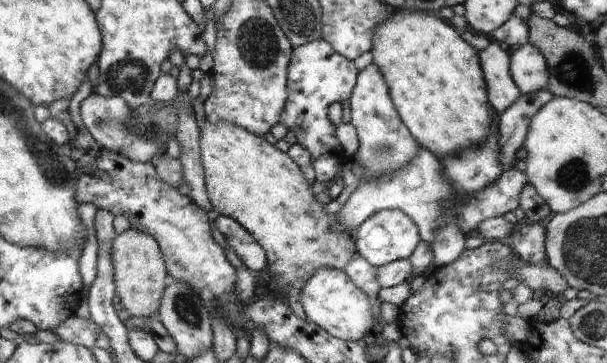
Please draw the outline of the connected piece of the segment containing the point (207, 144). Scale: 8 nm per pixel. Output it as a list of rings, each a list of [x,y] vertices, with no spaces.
[[[206,122],[206,126],[200,129],[199,135],[201,159],[205,170],[205,189],[207,190],[209,201],[215,210],[214,212],[216,212],[216,214],[232,217],[234,220],[237,220],[246,230],[248,230],[250,234],[253,234],[256,242],[264,248],[264,252],[267,256],[267,269],[270,271],[270,274],[274,274],[274,276],[276,276],[278,288],[282,288],[282,292],[286,292],[286,294],[288,294],[288,304],[292,309],[292,312],[295,312],[298,318],[306,319],[307,316],[305,315],[301,300],[299,299],[301,290],[316,271],[319,271],[324,267],[342,271],[348,262],[350,262],[350,259],[356,256],[355,239],[353,233],[349,233],[344,230],[335,214],[328,214],[324,211],[324,205],[318,202],[316,195],[314,195],[314,192],[311,189],[312,186],[306,180],[301,168],[294,162],[294,160],[290,158],[290,156],[288,156],[288,153],[280,151],[275,145],[269,144],[265,138],[256,136],[255,134],[248,132],[245,128],[238,127],[232,123],[212,124]]]

